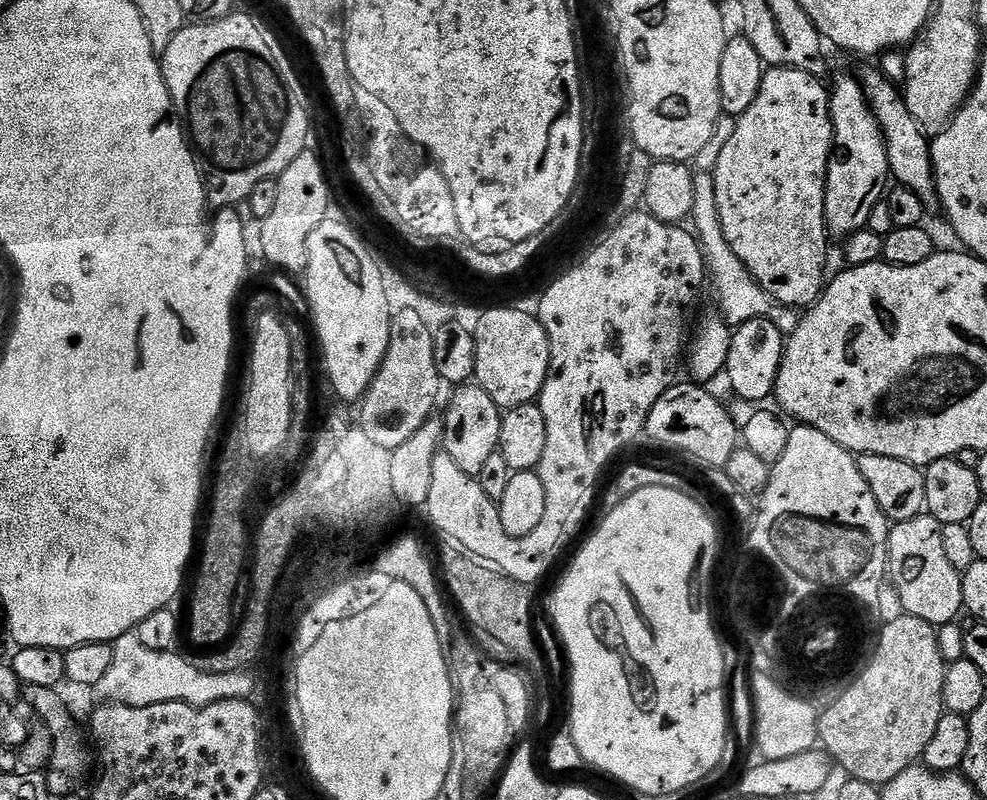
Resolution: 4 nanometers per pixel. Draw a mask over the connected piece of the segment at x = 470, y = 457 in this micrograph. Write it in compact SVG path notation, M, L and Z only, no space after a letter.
M475 382L457 387L453 392L456 393L453 394L448 409L442 413L444 421L442 451L450 454L450 458L454 458L454 463L462 470L466 470L466 474L479 478L484 463L490 459L490 454L499 449L502 410L494 402L494 398L490 398L490 394L486 394L486 390L482 390Z

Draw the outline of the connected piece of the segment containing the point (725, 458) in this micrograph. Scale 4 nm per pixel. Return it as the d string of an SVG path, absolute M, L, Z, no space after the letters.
M677 382L672 385L658 402L648 412L648 423L646 425L646 436L649 436L656 444L661 444L664 448L673 448L676 452L685 452L692 460L697 460L700 464L705 464L708 468L723 470L726 462L730 462L730 454L738 446L738 424L732 421L732 416L707 392L707 387L696 382Z

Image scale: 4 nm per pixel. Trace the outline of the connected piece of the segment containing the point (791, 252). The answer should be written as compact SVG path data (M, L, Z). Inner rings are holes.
M769 67L762 78L758 96L754 98L754 102L751 103L750 108L745 113L736 117L734 135L730 137L730 142L726 142L726 146L718 158L718 166L714 173L716 193L718 194L718 218L722 222L722 234L726 234L726 242L730 242L730 250L734 250L734 254L738 254L738 258L750 270L750 274L759 282L762 290L771 294L776 303L797 310L804 310L815 304L826 284L824 271L828 268L830 233L827 224L824 222L824 191L828 181L828 159L832 153L832 119L828 105L829 95L830 92L825 81L811 76L806 70Z

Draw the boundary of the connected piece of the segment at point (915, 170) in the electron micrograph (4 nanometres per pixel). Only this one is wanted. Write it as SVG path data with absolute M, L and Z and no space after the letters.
M879 70L868 72L859 77L859 82L864 88L864 96L868 105L872 107L874 118L884 135L886 158L891 179L901 188L914 190L918 198L922 198L925 209L929 213L941 211L940 195L936 193L936 179L932 165L932 145L929 137L924 136L919 129L918 122L907 110L901 89L884 76Z

